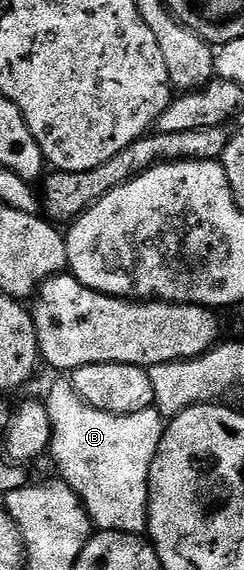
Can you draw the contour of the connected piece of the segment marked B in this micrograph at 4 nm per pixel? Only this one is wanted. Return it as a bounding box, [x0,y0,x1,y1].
[44,380,166,534]

